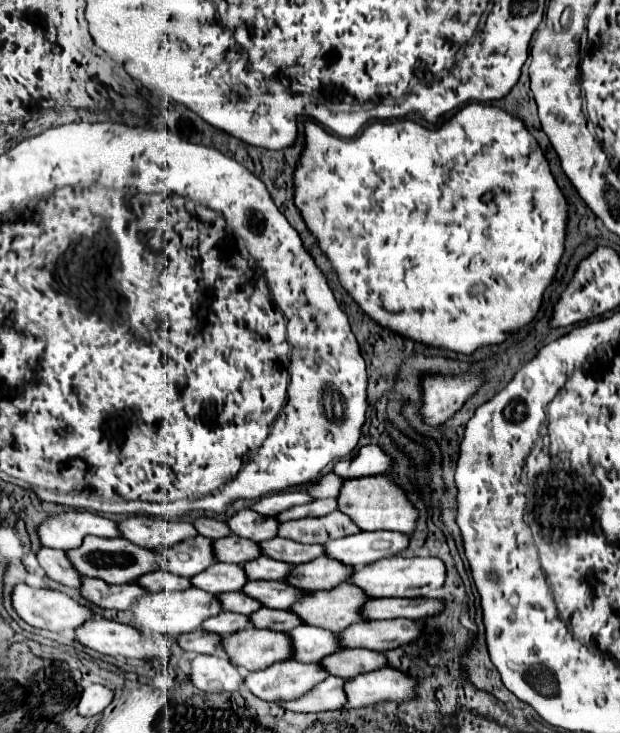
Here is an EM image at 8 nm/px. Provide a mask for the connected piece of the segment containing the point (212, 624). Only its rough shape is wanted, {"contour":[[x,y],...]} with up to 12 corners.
{"contour":[[220,612],[206,620],[202,630],[220,636],[252,626],[250,616]]}

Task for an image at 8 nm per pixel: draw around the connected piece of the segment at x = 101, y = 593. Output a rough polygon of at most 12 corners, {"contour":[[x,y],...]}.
{"contour":[[82,578],[80,592],[100,608],[126,610],[146,588]]}

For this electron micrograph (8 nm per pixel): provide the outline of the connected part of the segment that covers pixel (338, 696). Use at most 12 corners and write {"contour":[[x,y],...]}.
{"contour":[[330,676],[304,698],[280,702],[294,712],[338,710],[348,678]]}

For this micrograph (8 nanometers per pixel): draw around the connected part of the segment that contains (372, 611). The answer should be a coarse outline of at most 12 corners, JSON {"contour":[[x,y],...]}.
{"contour":[[374,598],[368,620],[428,618],[444,612],[438,598]]}

